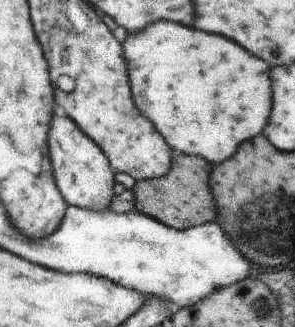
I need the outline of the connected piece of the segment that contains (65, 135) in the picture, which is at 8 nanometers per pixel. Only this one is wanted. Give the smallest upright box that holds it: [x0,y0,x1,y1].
[49,116,115,212]

